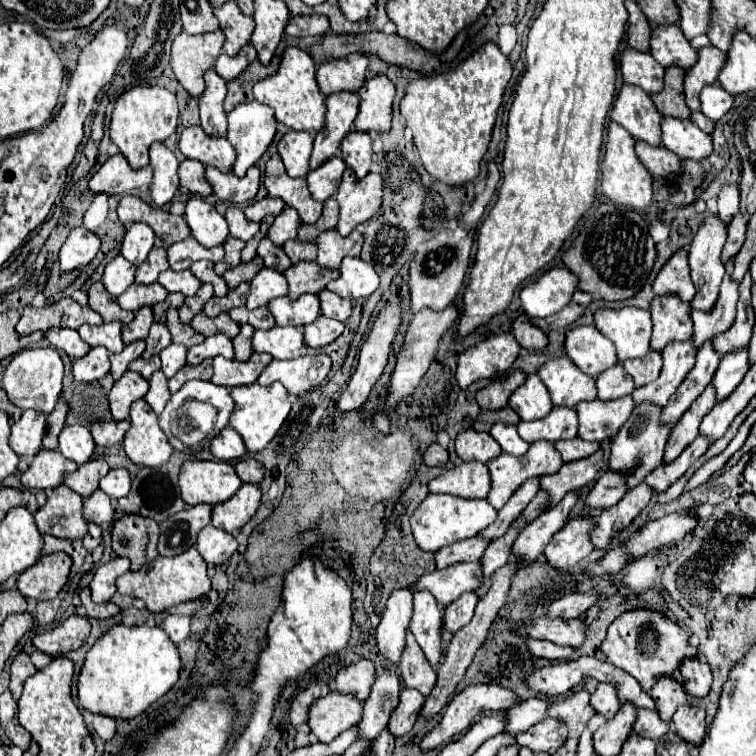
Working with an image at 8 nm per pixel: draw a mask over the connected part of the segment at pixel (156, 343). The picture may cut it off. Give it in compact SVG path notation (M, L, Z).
M153 323L145 341L147 341L147 349L143 351L141 357L151 359L153 355L159 355L159 353L161 353L161 351L171 343L169 329L167 329L165 325L161 325L161 323Z

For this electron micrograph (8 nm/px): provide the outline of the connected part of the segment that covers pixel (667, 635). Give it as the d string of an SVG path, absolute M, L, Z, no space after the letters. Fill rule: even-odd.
M657 609L625 611L609 625L601 651L615 667L633 675L645 691L651 691L659 677L673 675L673 671L681 667L683 659L697 655L697 647L689 643L687 631L683 631L675 621L671 621L663 611Z

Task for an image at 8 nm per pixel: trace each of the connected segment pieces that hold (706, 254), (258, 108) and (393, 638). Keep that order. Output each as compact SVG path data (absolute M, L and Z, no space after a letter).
M709 217L697 231L689 247L689 265L691 277L697 289L691 307L697 311L711 311L715 299L719 299L719 283L725 275L725 265L719 255L725 245L727 229L719 217Z
M257 101L241 103L229 115L227 139L237 151L237 161L233 173L243 177L249 167L253 167L261 155L267 151L275 137L275 111Z
M409 589L395 591L387 601L387 609L379 627L375 629L375 639L381 655L393 665L399 665L399 659L403 655L405 635L411 623L411 607L413 607L411 591Z

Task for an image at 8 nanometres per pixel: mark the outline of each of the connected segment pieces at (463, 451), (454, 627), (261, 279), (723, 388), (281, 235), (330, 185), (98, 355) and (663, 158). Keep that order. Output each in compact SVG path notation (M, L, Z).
M475 429L461 431L455 441L455 451L463 461L483 461L489 463L491 459L501 455L499 443L491 439L489 433L479 433Z
M463 593L457 601L449 603L443 611L443 627L449 633L459 631L471 621L471 615L477 605L477 595L475 593Z
M261 269L251 281L251 293L247 297L247 309L257 309L269 305L275 297L287 295L287 279L283 273L273 269Z
M739 349L731 355L725 355L719 363L719 369L713 377L713 387L717 393L717 401L727 399L731 391L743 381L745 373L749 371L749 361L747 361L747 349Z
M285 207L285 209L281 211L281 215L275 217L275 223L271 225L267 237L269 237L277 247L281 247L285 241L297 237L299 227L301 227L301 219L299 219L297 211L295 211L293 207Z
M333 157L327 163L323 163L319 169L309 171L307 185L309 185L313 199L319 201L319 203L325 203L329 197L333 197L345 169L347 169L347 165L343 163L343 159Z
M93 347L85 357L73 361L73 375L77 381L97 381L109 373L109 351Z
M637 141L635 151L637 151L637 157L641 159L641 163L649 169L649 173L653 177L679 175L679 171L683 171L681 159L675 153L667 151L665 147L651 147L643 141Z

